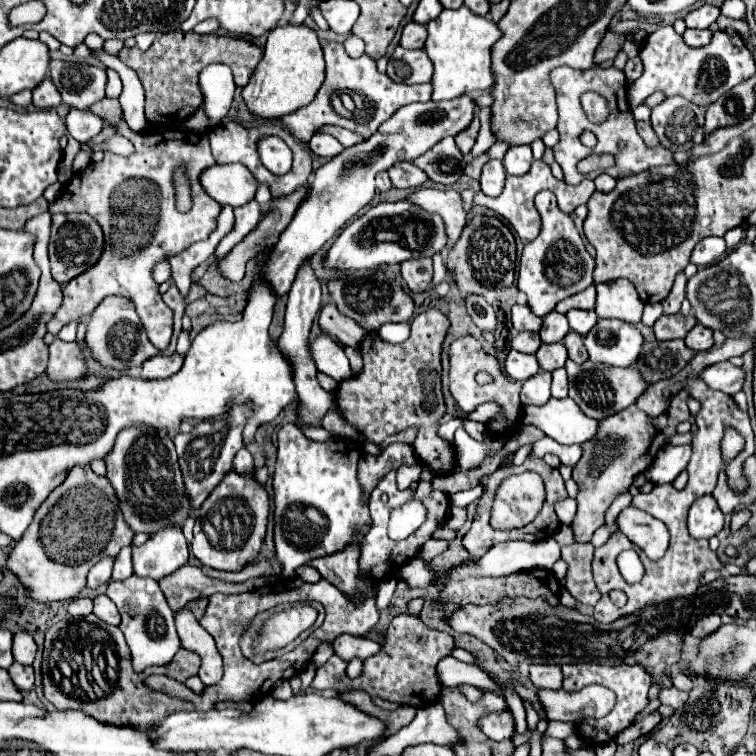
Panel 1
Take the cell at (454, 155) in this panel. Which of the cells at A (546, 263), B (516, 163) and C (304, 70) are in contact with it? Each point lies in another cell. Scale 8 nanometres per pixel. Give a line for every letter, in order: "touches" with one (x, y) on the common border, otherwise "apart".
A: apart
B: apart
C: apart

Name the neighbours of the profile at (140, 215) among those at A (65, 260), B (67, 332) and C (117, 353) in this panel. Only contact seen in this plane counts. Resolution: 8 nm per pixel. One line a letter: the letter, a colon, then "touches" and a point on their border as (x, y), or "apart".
A: touches (103, 235)
B: touches (70, 321)
C: touches (136, 312)

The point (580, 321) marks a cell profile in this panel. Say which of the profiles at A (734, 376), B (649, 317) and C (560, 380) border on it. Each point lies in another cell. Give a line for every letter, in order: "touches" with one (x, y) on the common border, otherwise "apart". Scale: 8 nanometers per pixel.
A: apart
B: apart
C: apart

